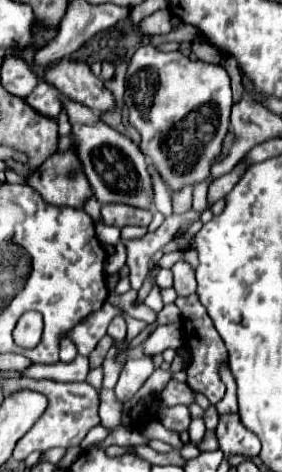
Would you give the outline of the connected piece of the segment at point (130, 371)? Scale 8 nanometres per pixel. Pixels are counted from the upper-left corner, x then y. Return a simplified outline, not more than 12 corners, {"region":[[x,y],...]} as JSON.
{"region":[[149,356],[129,360],[121,370],[115,394],[131,400],[155,372]]}

